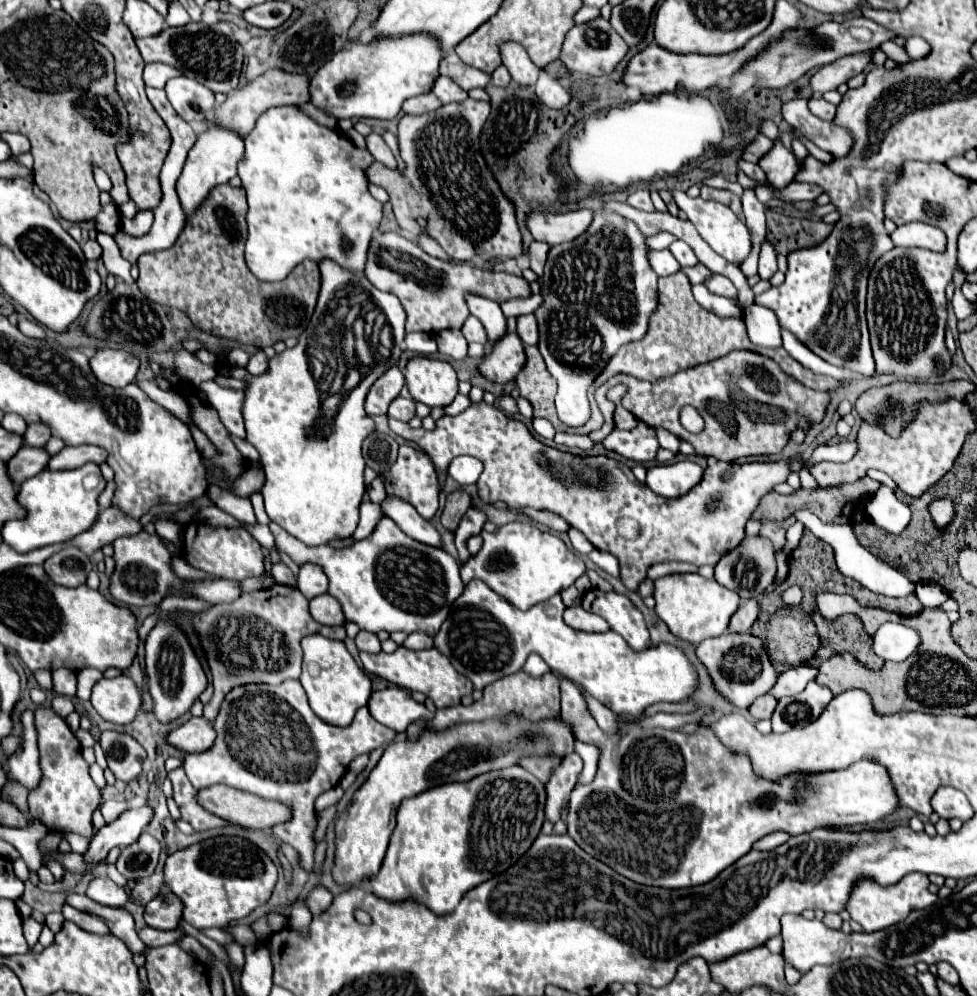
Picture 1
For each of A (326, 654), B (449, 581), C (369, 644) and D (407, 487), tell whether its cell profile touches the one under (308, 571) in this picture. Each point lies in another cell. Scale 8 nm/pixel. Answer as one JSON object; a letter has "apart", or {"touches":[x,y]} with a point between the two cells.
{"A":"apart","B":{"touches":[321,570]},"C":"apart","D":"apart"}

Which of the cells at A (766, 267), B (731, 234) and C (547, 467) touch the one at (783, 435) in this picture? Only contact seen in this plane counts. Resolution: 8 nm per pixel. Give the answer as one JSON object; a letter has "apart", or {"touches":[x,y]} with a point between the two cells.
{"A":"apart","B":"apart","C":{"touches":[719,459]}}

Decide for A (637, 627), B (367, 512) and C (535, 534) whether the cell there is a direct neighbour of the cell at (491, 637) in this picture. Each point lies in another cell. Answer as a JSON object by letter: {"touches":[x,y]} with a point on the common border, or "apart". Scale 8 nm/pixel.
{"A":{"touches":[627,643]},"B":"apart","C":{"touches":[505,598]}}

